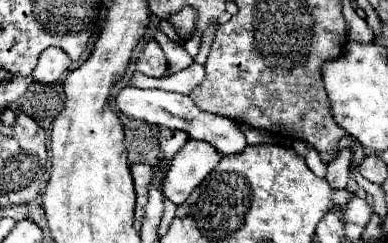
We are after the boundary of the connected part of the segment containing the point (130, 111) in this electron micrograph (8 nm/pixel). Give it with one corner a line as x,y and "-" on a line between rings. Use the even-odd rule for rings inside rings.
123,87
113,103
115,103
117,111
121,111
129,119
139,119
139,121
147,121
147,123
153,123
153,125
165,125
165,127
171,127
171,129
187,131
191,139
209,141
223,155
239,153
247,145
245,135
239,129
237,121
233,121
231,117
225,117
225,115
213,115
213,113
205,113
205,111
197,109
197,105
191,101
191,97
183,95
183,93
173,93
173,91
163,91
163,89

